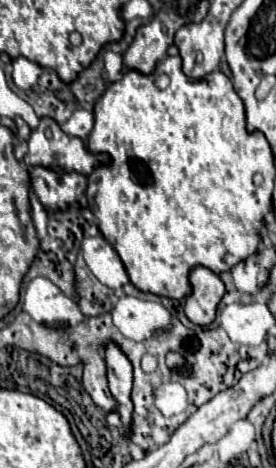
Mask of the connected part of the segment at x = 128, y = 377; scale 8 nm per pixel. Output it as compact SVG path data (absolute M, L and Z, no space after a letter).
M107 342L105 346L105 364L107 364L107 380L109 380L109 390L117 400L117 408L121 412L121 422L123 428L129 430L131 424L131 386L133 386L133 368L127 356L115 346L115 342Z

